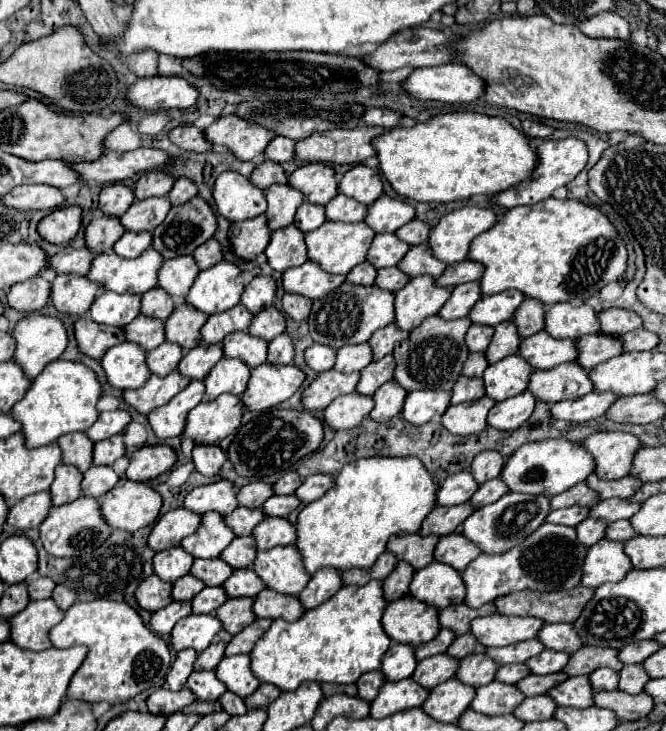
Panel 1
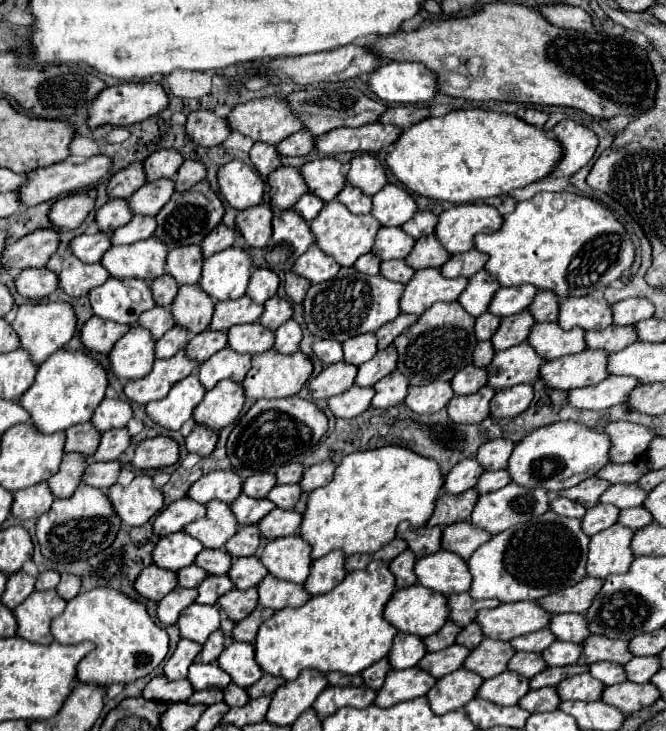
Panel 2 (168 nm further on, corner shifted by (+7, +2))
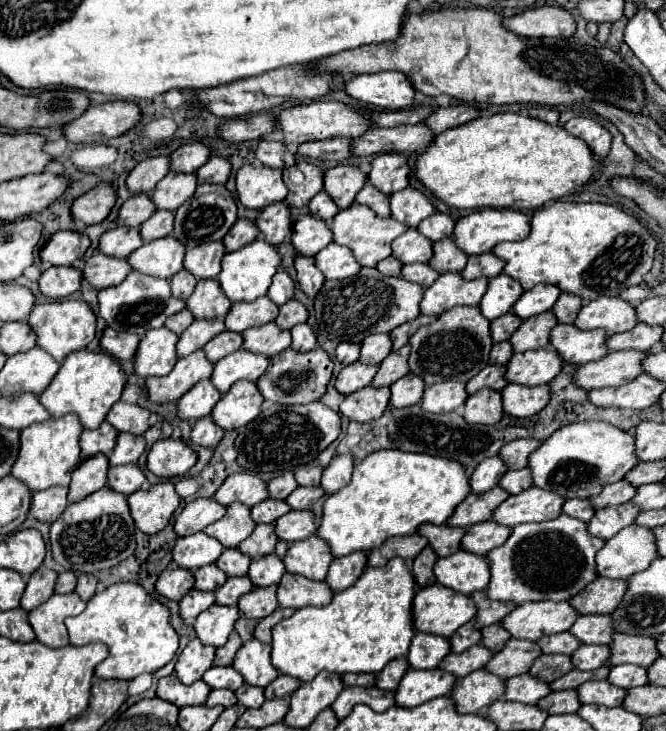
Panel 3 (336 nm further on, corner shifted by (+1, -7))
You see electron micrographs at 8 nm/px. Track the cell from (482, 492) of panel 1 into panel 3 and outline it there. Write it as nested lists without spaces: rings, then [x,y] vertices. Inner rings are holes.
[[[524,468],[524,470],[510,470],[502,476],[500,480],[500,486],[510,492],[510,494],[518,494],[526,488],[532,486],[532,476],[530,476],[530,468]]]

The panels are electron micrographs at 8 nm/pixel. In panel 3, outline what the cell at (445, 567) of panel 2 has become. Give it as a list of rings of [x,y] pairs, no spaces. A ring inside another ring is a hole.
[[[458,550],[452,556],[440,558],[434,566],[436,580],[456,592],[472,594],[484,590],[490,582],[490,562],[486,556]]]

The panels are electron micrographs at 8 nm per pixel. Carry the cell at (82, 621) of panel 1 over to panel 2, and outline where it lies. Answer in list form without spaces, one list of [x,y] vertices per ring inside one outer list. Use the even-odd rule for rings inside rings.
[[[108,587],[76,595],[68,601],[64,613],[52,621],[50,629],[54,639],[62,645],[74,645],[80,641],[92,641],[96,645],[96,649],[78,663],[76,679],[80,683],[102,687],[132,683],[150,675],[168,653],[168,635],[150,619],[146,607]]]

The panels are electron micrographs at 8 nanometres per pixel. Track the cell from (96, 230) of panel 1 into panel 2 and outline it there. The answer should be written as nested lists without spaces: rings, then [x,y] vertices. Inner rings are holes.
[[[110,199],[104,207],[96,211],[98,231],[102,233],[112,233],[118,227],[126,225],[130,219],[132,219],[132,213],[128,209],[128,203],[122,199]]]

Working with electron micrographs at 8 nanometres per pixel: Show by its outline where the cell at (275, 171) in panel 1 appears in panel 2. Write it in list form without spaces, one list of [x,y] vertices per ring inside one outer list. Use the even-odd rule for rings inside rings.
[[[254,143],[254,147],[250,149],[250,161],[262,177],[268,177],[272,171],[280,167],[280,157],[276,153],[276,147],[266,143]]]

